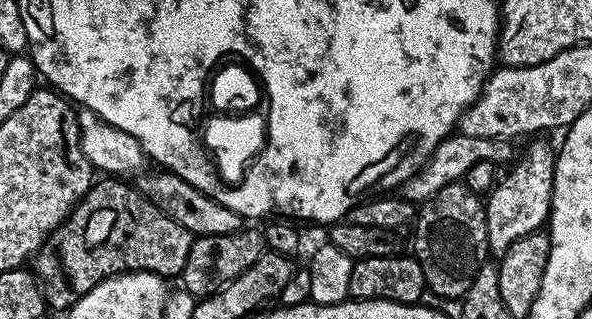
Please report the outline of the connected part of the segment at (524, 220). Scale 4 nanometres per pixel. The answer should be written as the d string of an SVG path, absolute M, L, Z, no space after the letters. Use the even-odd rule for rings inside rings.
M535 138L531 145L523 152L523 157L507 172L507 177L500 179L491 189L485 200L487 209L487 246L492 253L501 254L517 242L517 238L525 238L525 234L538 232L548 223L551 215L551 195L553 194L553 182L555 181L555 157L556 149L551 149L547 138Z

